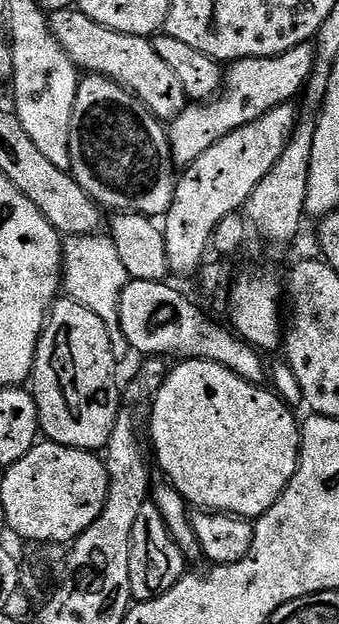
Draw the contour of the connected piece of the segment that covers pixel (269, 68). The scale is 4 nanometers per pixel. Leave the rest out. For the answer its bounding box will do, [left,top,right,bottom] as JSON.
[169,43,315,164]

